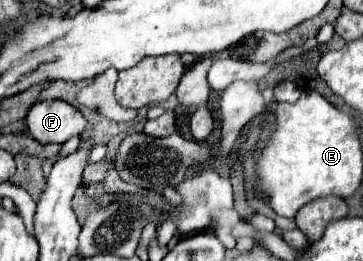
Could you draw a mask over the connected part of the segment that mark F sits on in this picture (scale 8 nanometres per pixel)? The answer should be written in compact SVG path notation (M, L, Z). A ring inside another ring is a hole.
M62 99L38 101L26 115L26 129L30 137L40 143L66 143L70 137L80 135L88 125L86 117Z

